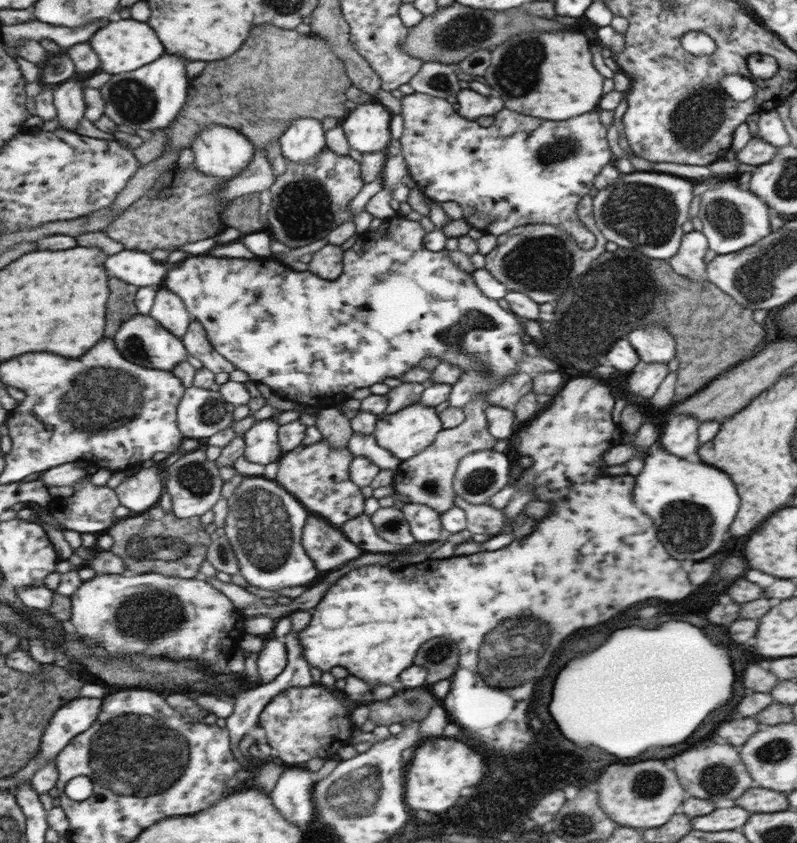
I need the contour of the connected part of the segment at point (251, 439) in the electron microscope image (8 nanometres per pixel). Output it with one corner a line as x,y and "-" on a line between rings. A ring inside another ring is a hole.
268,417
256,421
252,427
243,434
246,440
246,453
251,462
267,466
277,462
283,455
279,442
278,430
281,428
277,417

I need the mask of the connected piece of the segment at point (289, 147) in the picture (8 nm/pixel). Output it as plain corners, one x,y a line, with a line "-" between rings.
318,118
295,119
279,141
283,156
300,165
317,162
327,148
326,130

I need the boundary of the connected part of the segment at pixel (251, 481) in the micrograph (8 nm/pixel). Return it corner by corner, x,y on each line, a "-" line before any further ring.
264,476
244,477
236,492
228,499
228,509
230,512
224,522
224,532
239,560
240,573
250,585
276,592
275,590
281,590
281,588
305,586
309,582
318,580
322,575
302,543
304,527
312,514
295,495
276,480

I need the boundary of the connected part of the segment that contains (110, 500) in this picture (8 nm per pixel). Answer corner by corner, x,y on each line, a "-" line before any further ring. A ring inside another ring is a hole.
87,476
73,488
77,492
61,500
59,510
57,506
52,507
57,522
67,530
77,530
79,534
89,532
93,536
104,534
116,525
119,519
115,518
115,510
122,503
115,489
95,486

